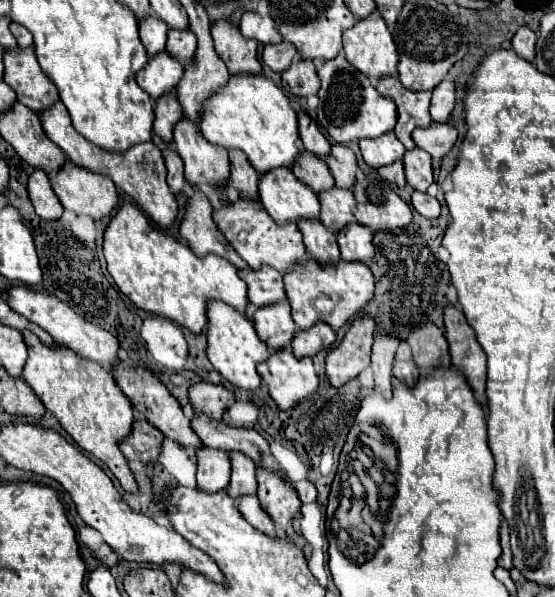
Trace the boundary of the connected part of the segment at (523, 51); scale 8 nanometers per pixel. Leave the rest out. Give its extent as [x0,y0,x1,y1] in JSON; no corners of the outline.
[512,26,536,60]

